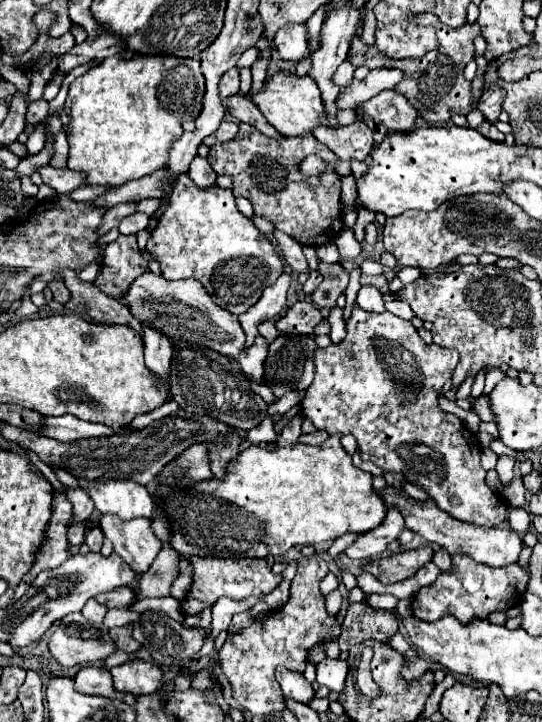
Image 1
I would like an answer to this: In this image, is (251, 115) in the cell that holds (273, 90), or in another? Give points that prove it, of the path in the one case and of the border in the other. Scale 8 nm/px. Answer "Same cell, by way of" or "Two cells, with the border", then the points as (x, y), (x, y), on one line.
Two cells, with the border (248, 96), (249, 100), (256, 105), (257, 110), (260, 110), (260, 113), (264, 116), (265, 122), (268, 122), (269, 126), (276, 130)

